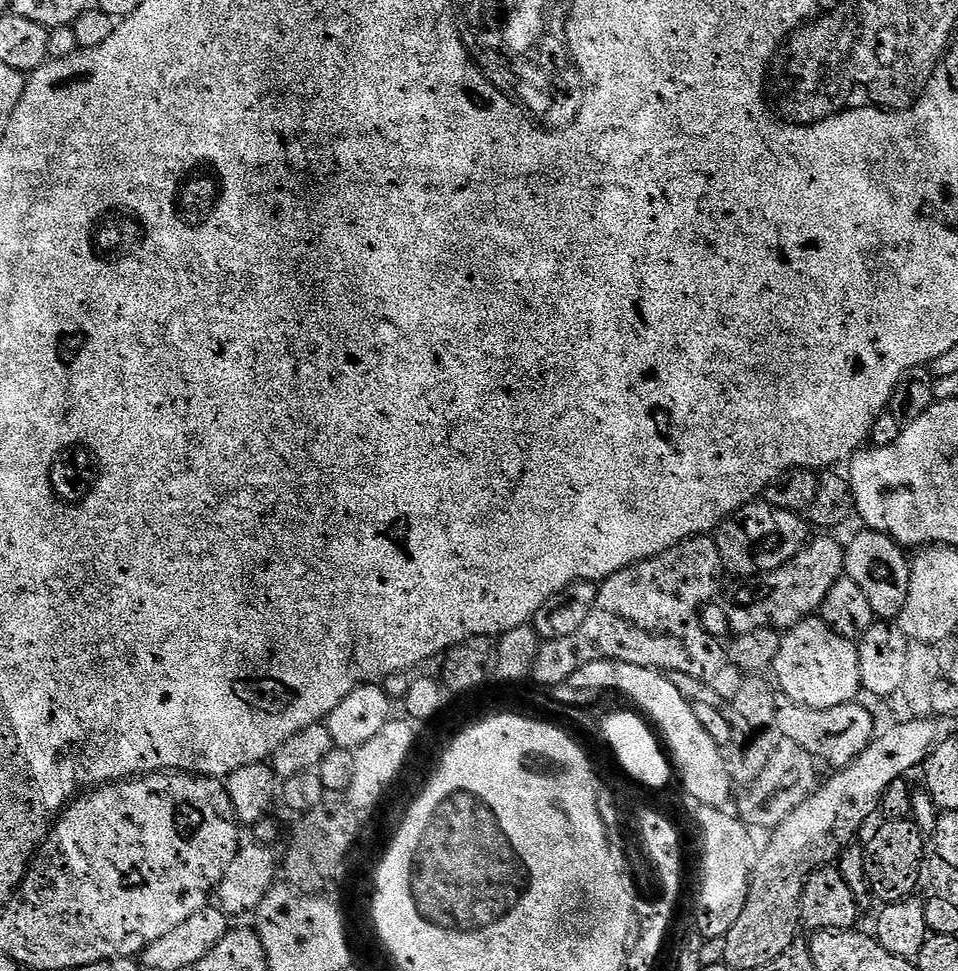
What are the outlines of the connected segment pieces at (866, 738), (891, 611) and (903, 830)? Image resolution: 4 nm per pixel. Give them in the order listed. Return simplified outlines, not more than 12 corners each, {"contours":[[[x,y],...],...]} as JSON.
{"contours":[[[776,698],[778,733],[821,765],[854,763],[878,732],[860,702]],[[860,530],[844,548],[873,617],[906,606],[910,560],[886,534]],[[885,819],[863,845],[868,891],[909,899],[925,860],[921,825]]]}

